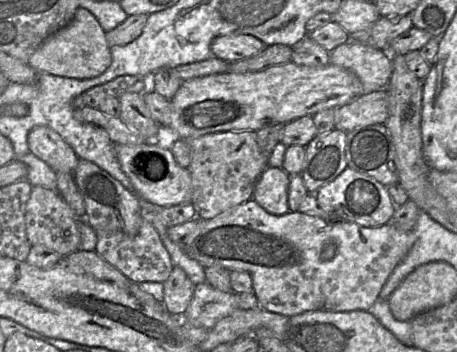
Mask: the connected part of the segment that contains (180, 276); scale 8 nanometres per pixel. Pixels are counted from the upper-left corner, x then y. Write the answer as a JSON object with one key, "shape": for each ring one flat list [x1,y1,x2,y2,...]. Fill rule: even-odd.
{"shape":[[174,266,163,284,165,309,173,315,184,315,194,293,193,282,180,267]]}

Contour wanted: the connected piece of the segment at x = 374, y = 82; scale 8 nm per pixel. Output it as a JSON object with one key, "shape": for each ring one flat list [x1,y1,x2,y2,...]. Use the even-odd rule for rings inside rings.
{"shape":[[352,40,330,52,330,64,355,74,363,86,363,94,384,89,393,71,389,52]]}

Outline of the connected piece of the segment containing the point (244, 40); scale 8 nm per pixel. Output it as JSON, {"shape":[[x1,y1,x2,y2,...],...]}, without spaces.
{"shape":[[251,35,217,36,211,42,214,57,229,63,240,61,262,52,267,45]]}

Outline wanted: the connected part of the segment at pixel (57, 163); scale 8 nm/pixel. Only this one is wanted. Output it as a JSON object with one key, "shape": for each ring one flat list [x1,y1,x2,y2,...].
{"shape":[[36,126,29,132,27,142,30,152,46,162,55,172,74,173,80,158,53,129]]}

